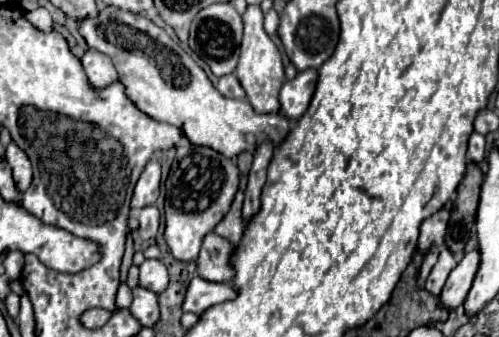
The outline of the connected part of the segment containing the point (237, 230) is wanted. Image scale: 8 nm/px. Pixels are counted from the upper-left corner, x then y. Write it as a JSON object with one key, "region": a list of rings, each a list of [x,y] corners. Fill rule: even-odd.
{"region":[[[238,190],[228,214],[214,228],[214,232],[220,234],[222,238],[226,238],[230,244],[236,244],[242,238],[242,230],[244,230],[244,224],[242,224],[242,200],[244,200],[244,194],[242,194],[242,190]]]}

